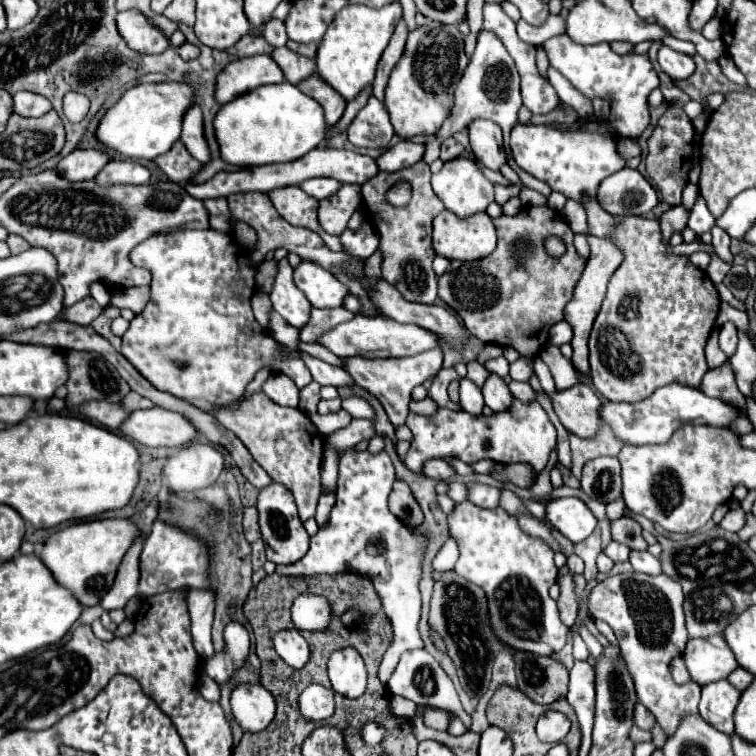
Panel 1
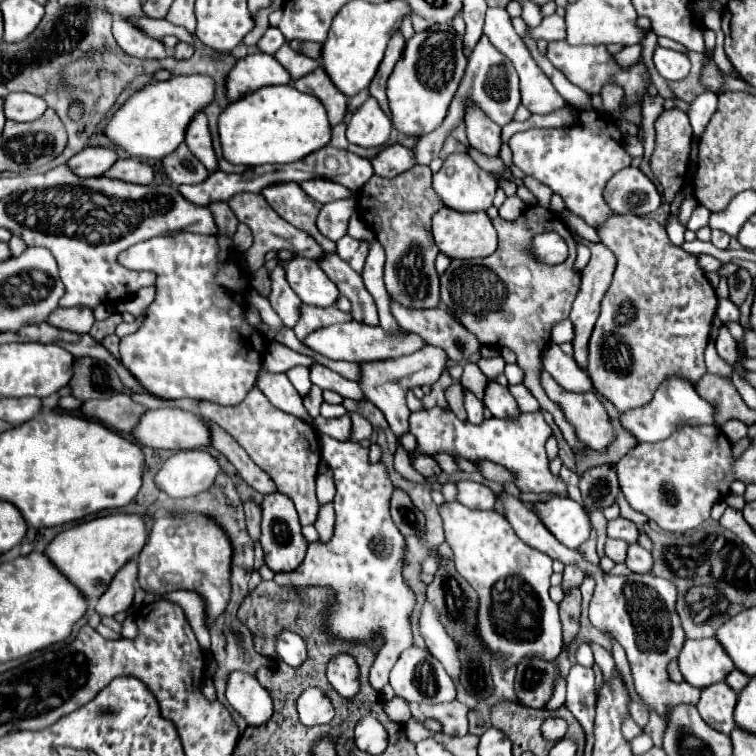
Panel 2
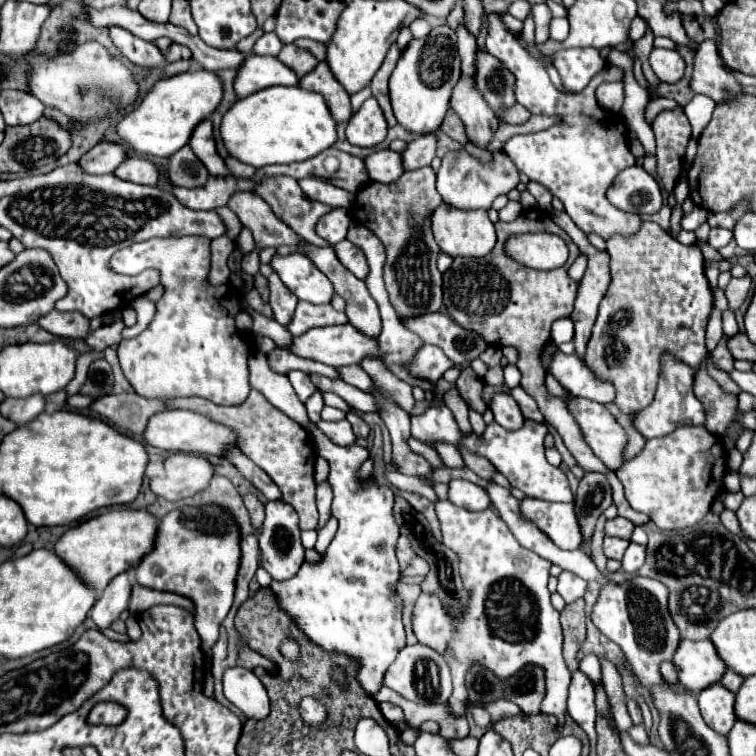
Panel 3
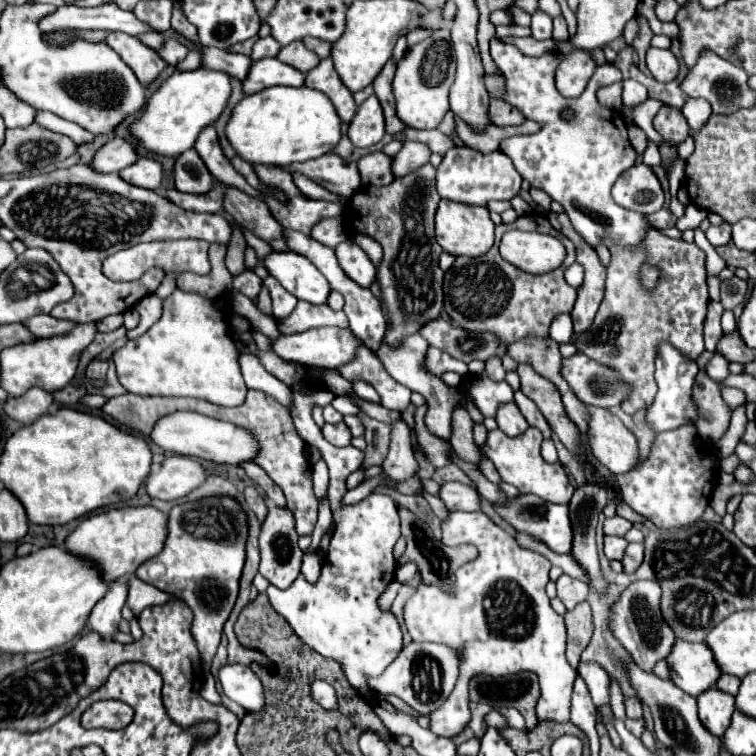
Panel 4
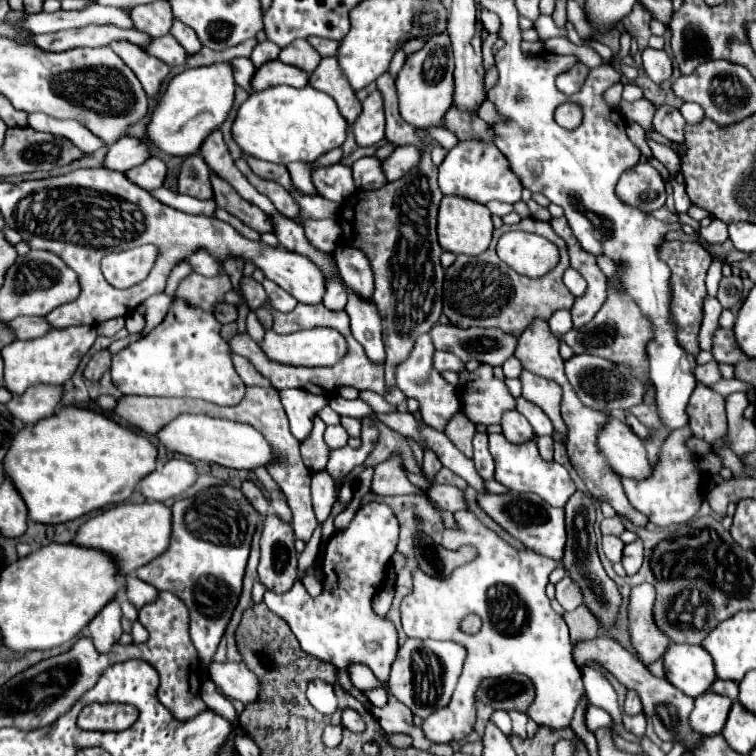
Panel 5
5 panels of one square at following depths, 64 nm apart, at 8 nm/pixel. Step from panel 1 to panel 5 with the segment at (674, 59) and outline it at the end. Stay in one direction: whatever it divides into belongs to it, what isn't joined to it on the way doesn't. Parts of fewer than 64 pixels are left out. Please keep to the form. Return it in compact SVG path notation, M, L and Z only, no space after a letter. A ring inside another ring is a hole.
M646 48L642 52L642 62L644 62L646 74L656 84L662 84L662 82L666 82L666 80L672 78L672 58L664 50Z

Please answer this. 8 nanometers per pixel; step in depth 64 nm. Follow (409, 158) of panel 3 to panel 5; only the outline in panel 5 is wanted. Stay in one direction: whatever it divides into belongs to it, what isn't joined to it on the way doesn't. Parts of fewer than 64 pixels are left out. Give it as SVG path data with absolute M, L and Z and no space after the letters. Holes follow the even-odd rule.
M406 144L396 148L386 160L384 160L384 172L388 176L388 182L400 180L406 172L410 172L414 166L418 166L418 162L422 160L422 152L420 148Z

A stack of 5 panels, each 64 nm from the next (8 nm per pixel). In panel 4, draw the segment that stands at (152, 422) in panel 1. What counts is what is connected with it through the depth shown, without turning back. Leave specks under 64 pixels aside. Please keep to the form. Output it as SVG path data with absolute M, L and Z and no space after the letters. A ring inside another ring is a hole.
M174 412L170 416L162 416L150 434L152 442L156 442L162 450L174 452L174 454L184 454L184 456L196 456L196 458L206 458L214 462L224 462L224 464L240 464L244 460L252 460L256 456L258 444L254 436L230 422L214 420L198 412Z

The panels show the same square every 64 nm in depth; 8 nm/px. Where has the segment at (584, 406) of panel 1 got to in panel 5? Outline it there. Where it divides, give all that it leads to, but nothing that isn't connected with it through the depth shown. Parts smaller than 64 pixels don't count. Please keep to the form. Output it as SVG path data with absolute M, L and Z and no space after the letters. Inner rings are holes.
M608 414L606 424L596 436L596 444L604 454L608 466L618 476L644 478L650 472L644 442L618 418Z

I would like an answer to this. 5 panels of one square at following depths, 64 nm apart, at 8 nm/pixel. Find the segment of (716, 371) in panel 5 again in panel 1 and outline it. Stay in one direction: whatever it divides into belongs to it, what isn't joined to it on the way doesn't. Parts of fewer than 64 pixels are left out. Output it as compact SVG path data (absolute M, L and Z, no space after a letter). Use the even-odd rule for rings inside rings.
M724 322L720 326L720 348L726 356L732 356L738 346L738 328L734 322Z

